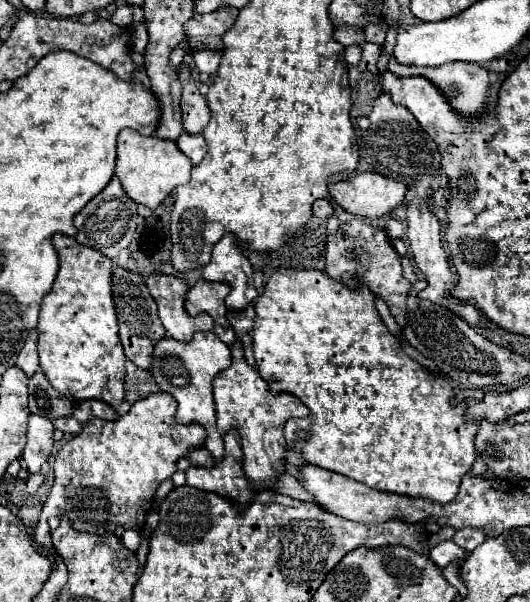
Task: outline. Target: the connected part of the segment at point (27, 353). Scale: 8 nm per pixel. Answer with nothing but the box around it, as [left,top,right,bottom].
[16,329,38,377]

